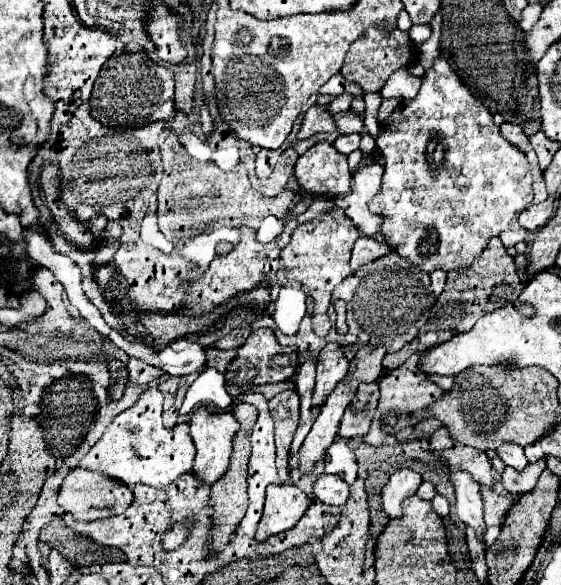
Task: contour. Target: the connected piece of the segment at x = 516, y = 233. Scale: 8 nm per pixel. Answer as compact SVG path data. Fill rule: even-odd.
M517 216L510 223L510 230L504 230L502 234L500 234L500 240L502 240L502 244L504 244L504 248L512 248L512 246L516 246L518 242L522 242L524 240L524 228L519 225Z

